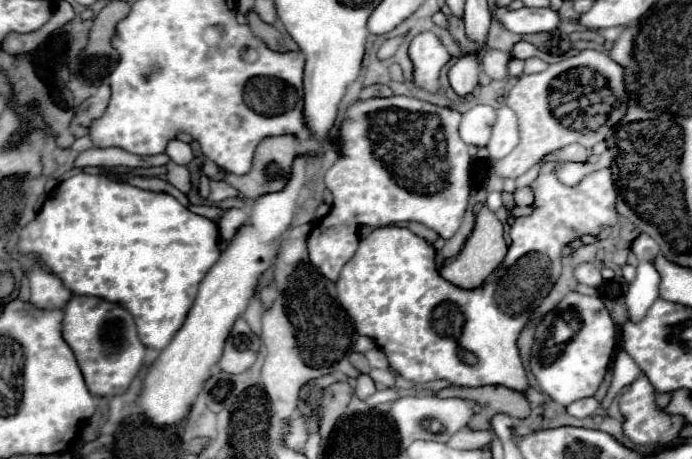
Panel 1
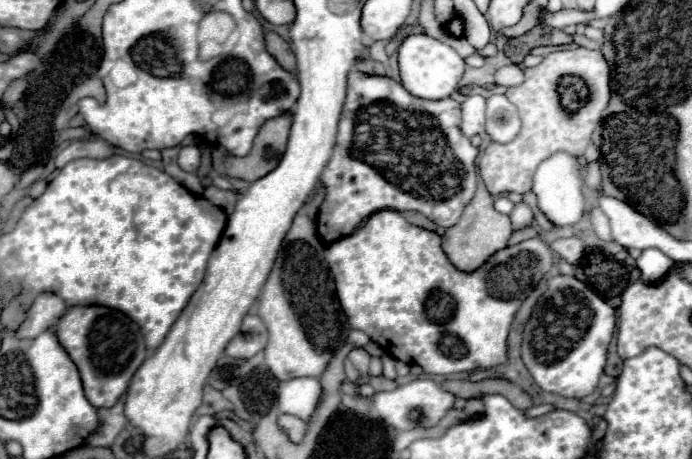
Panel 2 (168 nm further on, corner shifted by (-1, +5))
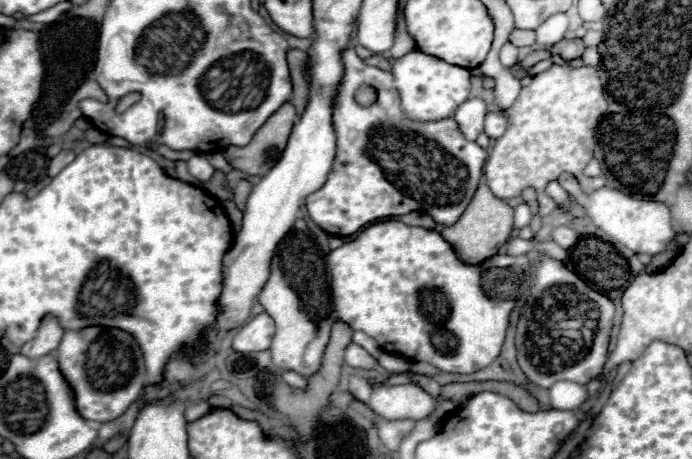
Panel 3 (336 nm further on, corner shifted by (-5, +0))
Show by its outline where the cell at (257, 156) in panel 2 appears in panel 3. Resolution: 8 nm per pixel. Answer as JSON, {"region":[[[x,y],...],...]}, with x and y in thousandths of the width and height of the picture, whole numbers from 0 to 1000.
{"region":[[[413,220],[399,246],[387,255],[387,264],[367,290],[364,307],[353,320],[327,320],[324,342],[332,351],[338,368],[347,368],[353,377],[358,373],[390,373],[405,338],[410,333],[410,320],[416,312],[419,285],[428,268],[431,251],[425,242],[425,229]]]}

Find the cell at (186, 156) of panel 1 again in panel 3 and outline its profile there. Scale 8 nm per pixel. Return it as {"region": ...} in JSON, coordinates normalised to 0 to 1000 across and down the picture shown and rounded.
{"region":[[[280,333],[277,342],[275,342],[275,351],[272,351],[272,373],[275,373],[275,381],[280,381],[289,399],[295,399],[295,394],[301,394],[306,381],[309,381],[309,364],[303,359],[303,351],[292,338],[292,333]]]}

